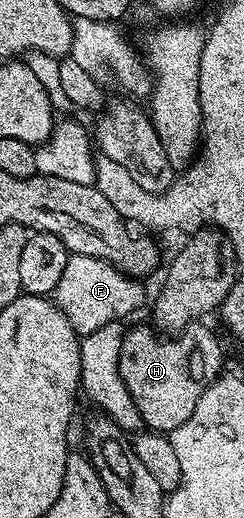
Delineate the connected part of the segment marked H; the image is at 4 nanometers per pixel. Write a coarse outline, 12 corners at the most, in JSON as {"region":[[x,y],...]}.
{"region":[[205,323],[122,336],[142,426],[172,435],[225,357]]}

